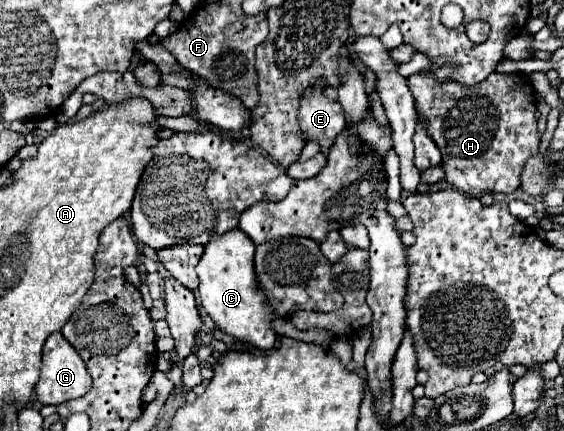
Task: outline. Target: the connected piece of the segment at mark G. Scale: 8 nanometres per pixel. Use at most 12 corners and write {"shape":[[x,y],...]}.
{"shape":[[62,333],[44,343],[36,399],[60,405],[92,379]]}

